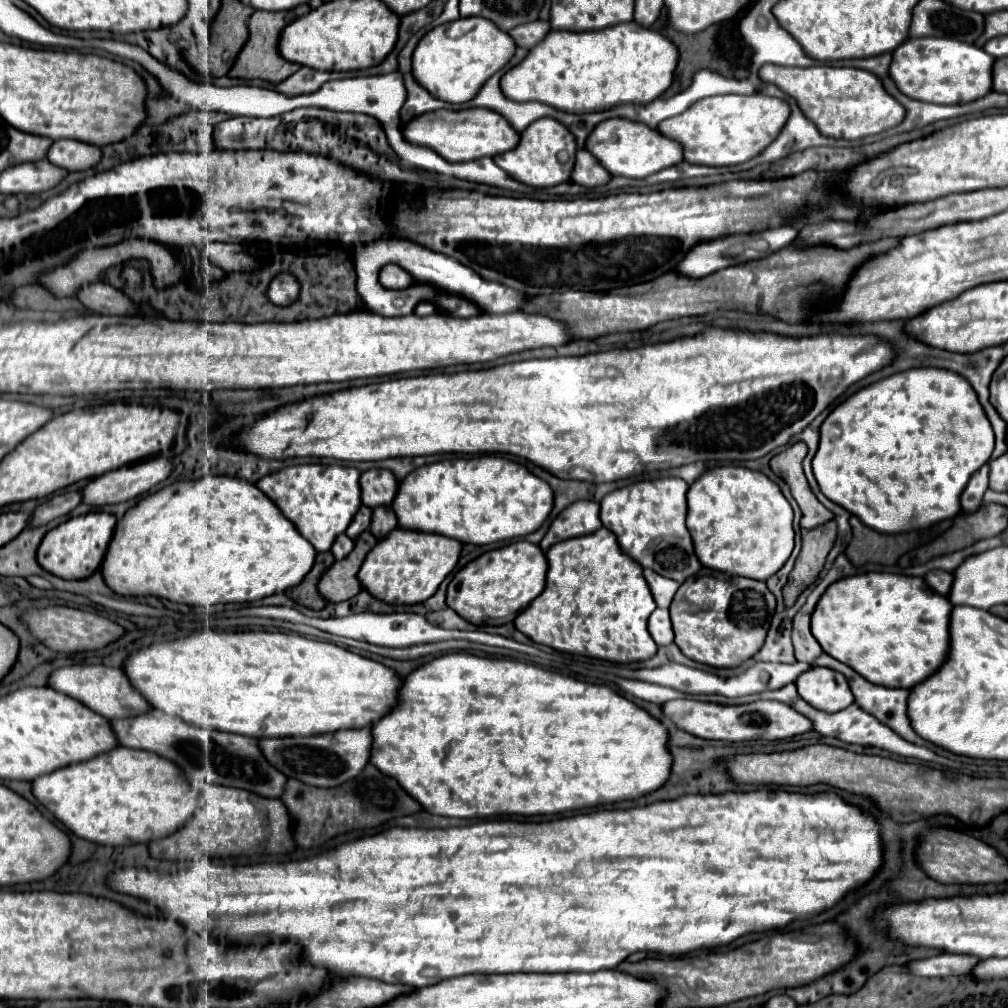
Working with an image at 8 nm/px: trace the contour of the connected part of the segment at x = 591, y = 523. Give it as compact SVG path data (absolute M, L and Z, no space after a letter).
M577 500L575 504L567 506L549 526L545 538L539 542L539 546L549 550L555 542L575 538L575 536L585 536L593 534L599 530L603 524L599 520L599 504L593 500Z

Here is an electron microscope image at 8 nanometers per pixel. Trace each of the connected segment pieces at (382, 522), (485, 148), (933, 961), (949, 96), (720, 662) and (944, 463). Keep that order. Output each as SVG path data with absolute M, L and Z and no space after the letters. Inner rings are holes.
M379 506L379 508L373 508L373 520L371 520L371 534L381 540L385 538L393 528L397 526L397 518L395 518L395 512L391 506Z
M487 108L427 112L413 118L405 126L403 134L409 142L433 148L437 154L441 154L449 162L467 162L483 156L497 156L515 148L515 144L519 144L519 132L515 132L515 128L511 128L511 124L503 120L503 116Z
M939 954L925 960L915 960L909 964L909 970L917 976L967 976L971 968L981 962L977 956L959 956L959 954Z
M909 38L895 52L891 62L891 78L897 88L921 102L933 104L965 104L983 98L993 88L993 62L983 48L951 38Z
M711 572L707 576L685 580L671 602L671 622L675 630L675 644L679 650L713 668L733 668L749 660L767 636L775 612L775 596L765 582ZM717 624L723 624L717 628Z
M911 368L899 374L893 374L889 378L883 378L863 390L859 390L857 394L853 394L851 398L847 398L843 404L839 404L821 424L821 442L819 442L819 450L813 458L813 474L815 480L821 488L821 492L835 504L843 506L847 512L855 514L865 526L875 528L879 532L899 532L905 528L911 530L919 530L919 528L927 528L931 524L937 524L941 520L953 518L957 516L957 512L961 510L959 506L959 496L963 492L963 488L967 486L969 478L991 458L993 452L993 442L995 442L995 434L991 428L991 422L987 420L975 390L971 388L971 384L967 384L967 380L963 380L963 376L955 374L955 372L947 372L947 370L939 370L939 368Z

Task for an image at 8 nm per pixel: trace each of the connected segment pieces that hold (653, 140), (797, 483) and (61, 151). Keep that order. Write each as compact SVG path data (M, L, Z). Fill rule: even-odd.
M609 118L597 124L587 138L587 150L593 152L613 176L627 178L645 178L683 162L683 146L679 142L659 134L655 128L649 128L643 122L633 122L627 118Z
M797 442L771 458L771 470L791 486L791 494L797 500L797 504L821 504L811 492L807 478L803 474L801 462L805 456L807 456L805 442Z
M57 140L53 142L47 160L73 172L73 170L87 170L99 164L101 148L77 140Z

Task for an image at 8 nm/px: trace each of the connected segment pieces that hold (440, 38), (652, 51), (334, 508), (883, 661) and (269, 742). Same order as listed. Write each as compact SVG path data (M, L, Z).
M481 16L459 18L433 28L419 40L413 52L413 76L435 98L463 104L469 102L479 88L513 58L515 48L515 40L491 24L491 20Z
M635 22L591 32L551 30L523 62L501 78L501 88L517 102L539 100L575 114L599 112L619 104L653 102L671 86L677 60L679 50L671 40Z
M303 464L273 472L261 478L255 486L277 504L277 508L297 526L301 536L305 536L317 552L327 552L335 538L347 530L361 506L359 476L361 474L349 466Z
M869 572L841 578L827 588L813 612L811 632L829 656L851 666L865 680L889 688L913 688L915 684L927 680L947 658L951 610L953 608L947 604L947 598L931 592L923 578Z
M355 728L309 738L263 738L261 748L265 758L287 778L297 778L309 786L331 788L355 778L365 768L371 756L371 742L369 728Z

